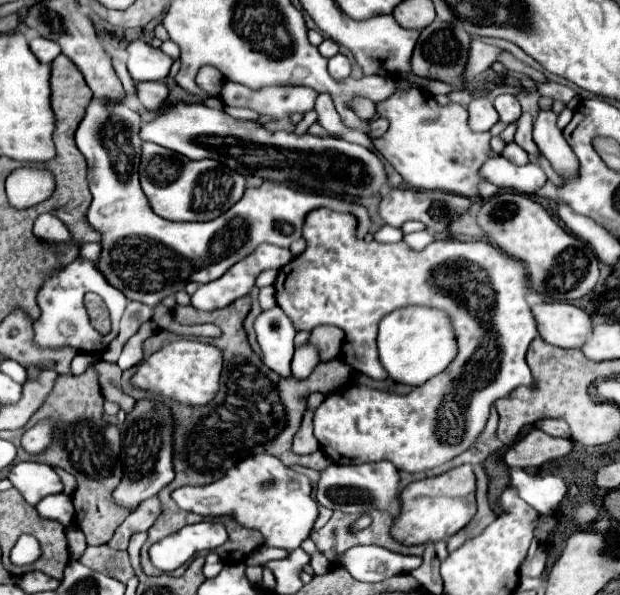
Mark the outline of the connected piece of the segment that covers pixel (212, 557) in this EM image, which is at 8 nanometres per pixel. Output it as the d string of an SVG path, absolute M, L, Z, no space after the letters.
M209 553L207 555L207 561L205 561L205 567L203 567L203 575L207 579L213 579L213 577L219 575L221 569L223 569L223 561L215 553Z

